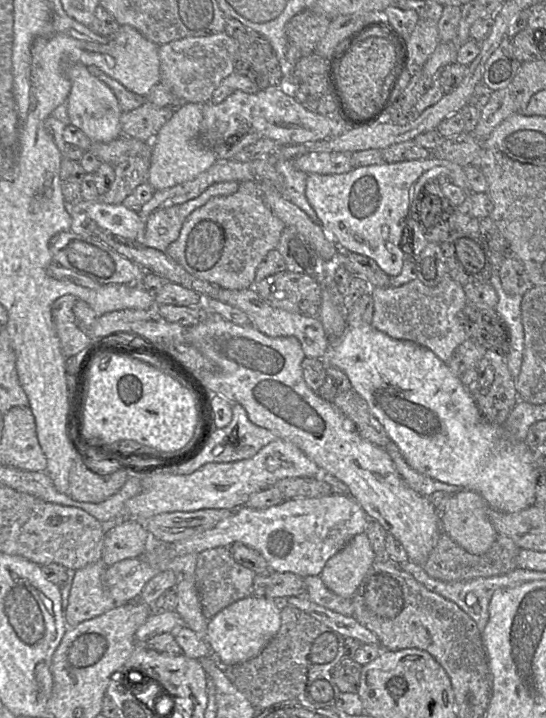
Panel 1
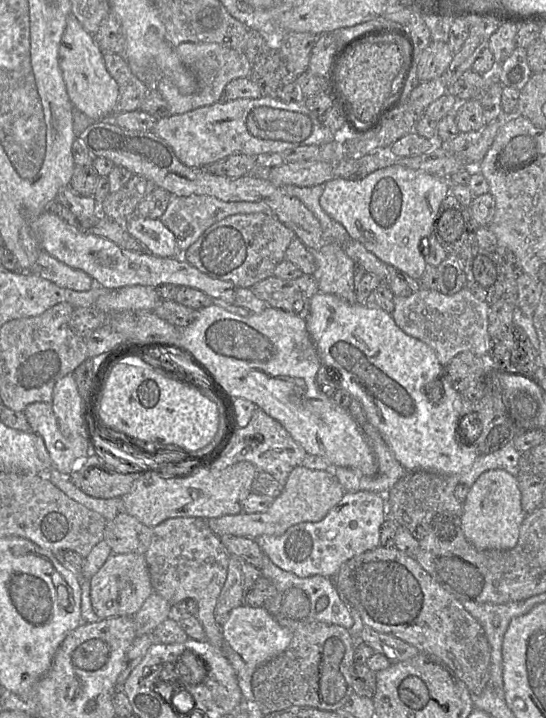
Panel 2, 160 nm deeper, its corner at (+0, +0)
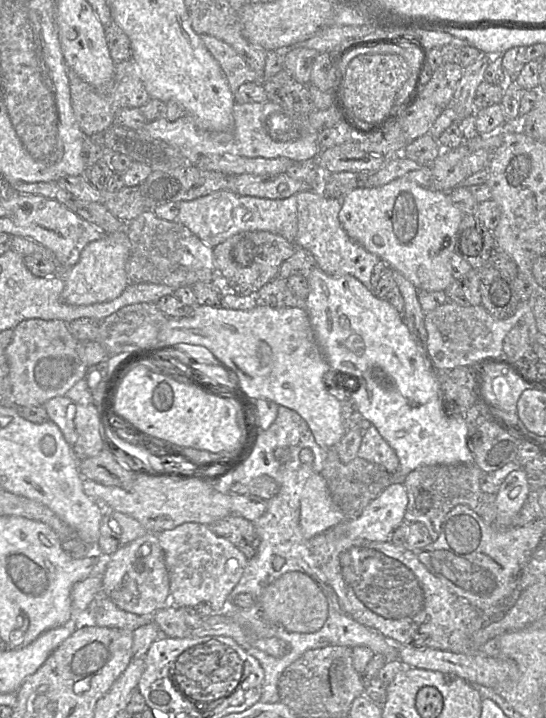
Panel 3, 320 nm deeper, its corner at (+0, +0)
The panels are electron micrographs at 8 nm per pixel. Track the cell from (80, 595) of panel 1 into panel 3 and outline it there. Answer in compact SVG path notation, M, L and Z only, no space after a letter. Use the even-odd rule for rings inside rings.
M146 533L109 556L102 592L118 609L139 616L152 616L169 604L169 575L157 534Z

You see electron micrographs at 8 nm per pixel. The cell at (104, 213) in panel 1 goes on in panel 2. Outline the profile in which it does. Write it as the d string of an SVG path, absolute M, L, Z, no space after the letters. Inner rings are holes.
M133 215L122 222L128 233L137 239L145 251L159 257L181 256L175 235L160 221Z

